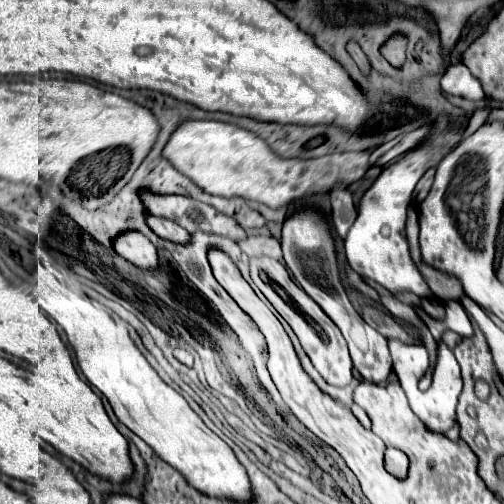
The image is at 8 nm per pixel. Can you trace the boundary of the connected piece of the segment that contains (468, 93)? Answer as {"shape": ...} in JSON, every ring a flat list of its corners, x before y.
{"shape":[[462,63,448,67,448,71,442,75,442,87,448,95,460,95,470,101,480,101,486,97,482,83]]}

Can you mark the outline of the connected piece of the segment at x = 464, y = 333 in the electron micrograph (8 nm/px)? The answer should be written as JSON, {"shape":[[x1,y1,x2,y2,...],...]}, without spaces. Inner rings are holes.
{"shape":[[446,301,446,317,444,325,452,331,456,331,460,337,474,337,474,327,460,305,460,301]]}

